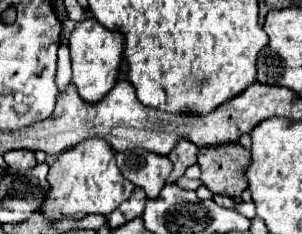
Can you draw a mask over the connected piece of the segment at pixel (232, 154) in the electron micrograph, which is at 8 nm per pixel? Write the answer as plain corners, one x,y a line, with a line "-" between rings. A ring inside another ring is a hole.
240,143
230,145
218,145
218,147
204,147
198,153
198,165
200,165
200,181
214,193
214,195
226,195
226,197
240,197
242,191
248,187
246,169
248,169
250,153

